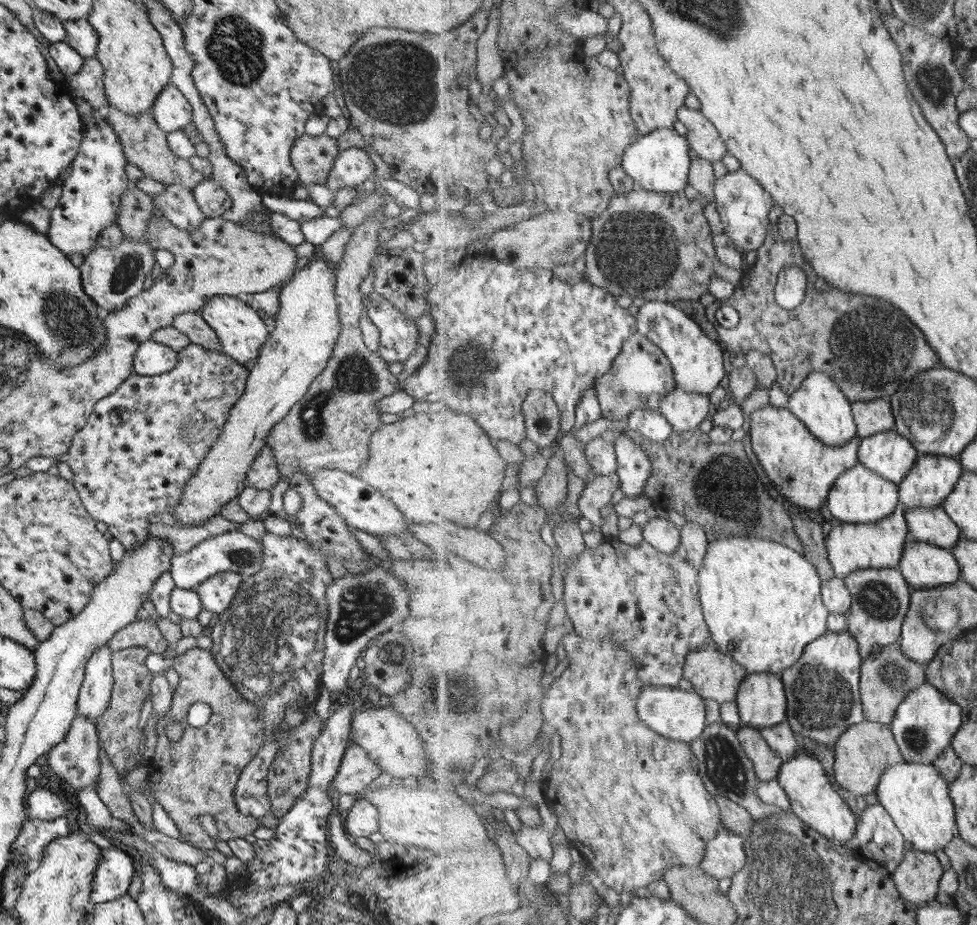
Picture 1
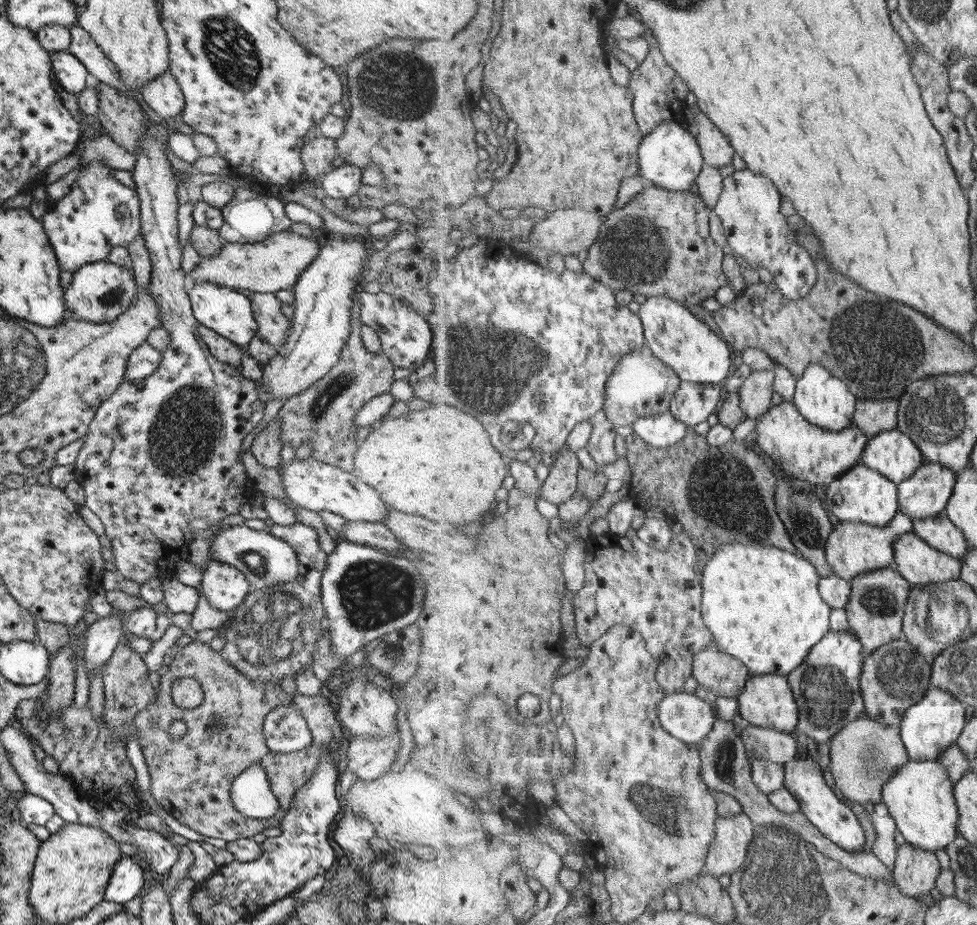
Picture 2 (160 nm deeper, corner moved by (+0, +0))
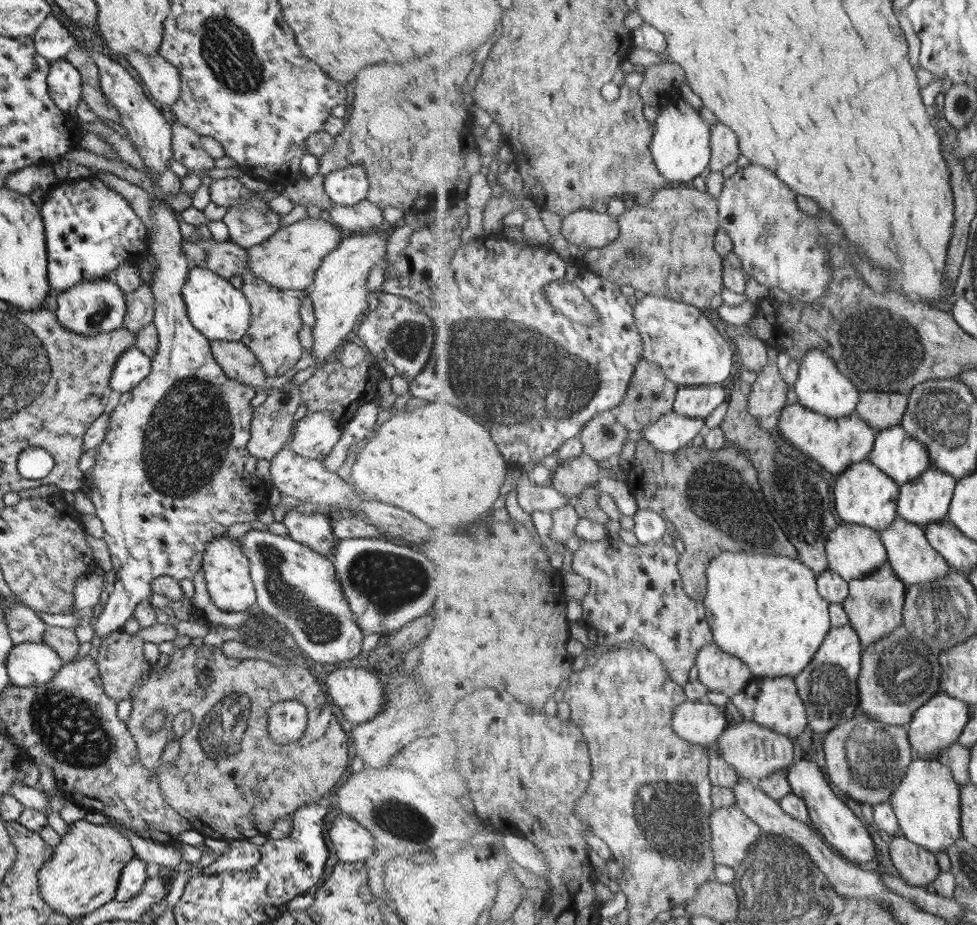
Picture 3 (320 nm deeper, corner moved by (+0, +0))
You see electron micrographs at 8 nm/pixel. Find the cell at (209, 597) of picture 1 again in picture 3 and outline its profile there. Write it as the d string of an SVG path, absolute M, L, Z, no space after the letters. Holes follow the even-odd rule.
M223 536L211 539L205 545L201 567L208 597L225 615L232 612L243 612L255 606L256 594L249 576L249 561L238 539Z

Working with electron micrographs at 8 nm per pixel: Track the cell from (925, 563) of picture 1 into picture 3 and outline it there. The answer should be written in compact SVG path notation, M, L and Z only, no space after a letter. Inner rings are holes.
M898 515L891 527L880 531L880 535L888 549L888 562L906 585L932 583L954 570L948 560L928 541L925 527L913 524L901 515Z

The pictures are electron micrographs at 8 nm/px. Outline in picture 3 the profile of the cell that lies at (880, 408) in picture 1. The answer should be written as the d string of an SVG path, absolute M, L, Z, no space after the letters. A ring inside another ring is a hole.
M863 393L856 413L877 432L901 425L909 406L905 394Z

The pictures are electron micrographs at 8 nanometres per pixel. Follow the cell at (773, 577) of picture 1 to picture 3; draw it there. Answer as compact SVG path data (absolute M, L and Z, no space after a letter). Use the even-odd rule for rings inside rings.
M723 552L721 556L713 559L713 564L709 565L707 574L707 595L703 600L705 608L714 635L714 642L725 652L738 656L745 664L749 665L756 678L769 677L777 679L780 677L796 677L801 674L816 658L817 651L820 650L824 640L827 639L829 632L832 631L832 618L830 616L831 603L818 591L817 573L809 568L801 558L791 558L782 554L743 554L743 552Z

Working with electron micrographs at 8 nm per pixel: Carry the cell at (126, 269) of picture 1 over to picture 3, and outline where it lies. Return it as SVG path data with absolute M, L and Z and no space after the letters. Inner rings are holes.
M111 277L90 278L56 295L56 321L69 332L83 336L95 336L122 326L125 314L125 294Z

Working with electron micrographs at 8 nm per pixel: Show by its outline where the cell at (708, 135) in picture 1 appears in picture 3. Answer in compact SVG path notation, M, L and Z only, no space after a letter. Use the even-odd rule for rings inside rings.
M718 121L716 125L712 125L712 163L709 170L719 172L737 162L742 155L739 142L737 133L726 124Z

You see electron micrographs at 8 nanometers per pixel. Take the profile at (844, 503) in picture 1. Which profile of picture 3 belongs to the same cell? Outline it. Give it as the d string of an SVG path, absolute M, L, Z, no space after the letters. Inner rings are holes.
M870 460L849 467L838 477L833 488L835 512L842 522L857 523L882 531L891 527L899 515L900 485Z

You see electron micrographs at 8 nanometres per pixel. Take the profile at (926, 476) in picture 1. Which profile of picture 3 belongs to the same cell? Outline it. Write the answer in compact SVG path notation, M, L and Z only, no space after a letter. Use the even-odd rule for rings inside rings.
M936 466L919 478L900 486L898 514L905 520L926 526L947 519L958 480Z

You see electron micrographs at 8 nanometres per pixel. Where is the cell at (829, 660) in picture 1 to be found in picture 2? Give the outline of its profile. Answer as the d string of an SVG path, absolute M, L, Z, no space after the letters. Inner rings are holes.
M832 631L820 640L805 662L788 675L800 708L798 730L816 742L831 742L833 736L849 723L864 717L866 706L860 687L864 671L864 644L851 631Z

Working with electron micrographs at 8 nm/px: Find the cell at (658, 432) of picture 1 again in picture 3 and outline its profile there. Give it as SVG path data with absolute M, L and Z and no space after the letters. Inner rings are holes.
M676 411L664 415L653 425L647 425L643 438L652 448L674 453L684 446L691 445L693 438L706 432L705 420L689 418Z

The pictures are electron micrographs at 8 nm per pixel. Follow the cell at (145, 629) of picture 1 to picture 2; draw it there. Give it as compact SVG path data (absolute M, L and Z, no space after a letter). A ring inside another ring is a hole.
M137 607L127 614L124 626L128 636L145 638L151 642L158 640L166 630L166 620L158 612L145 607Z

